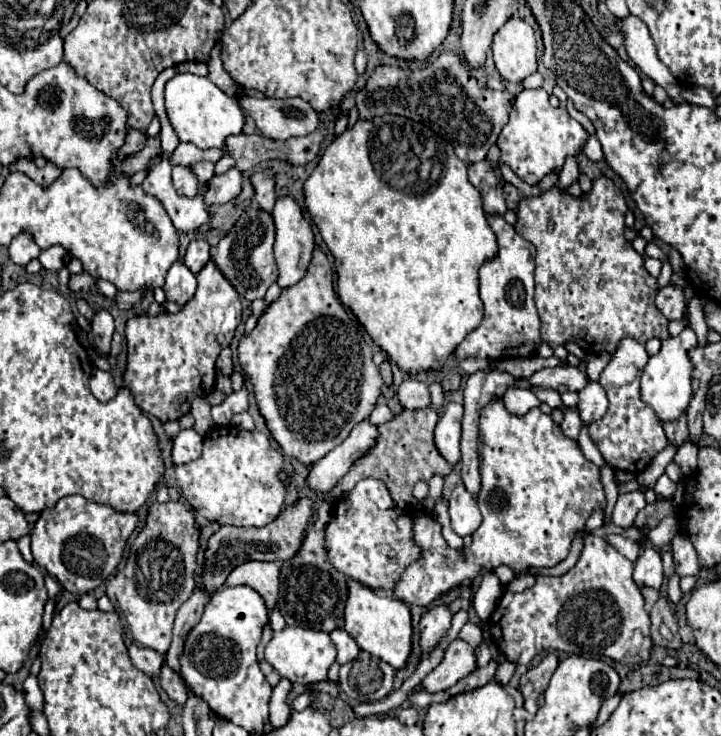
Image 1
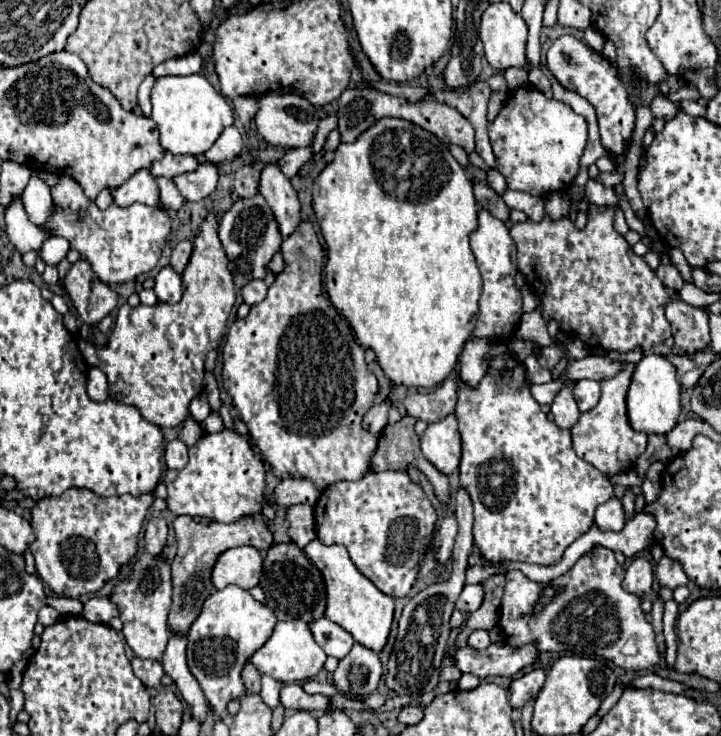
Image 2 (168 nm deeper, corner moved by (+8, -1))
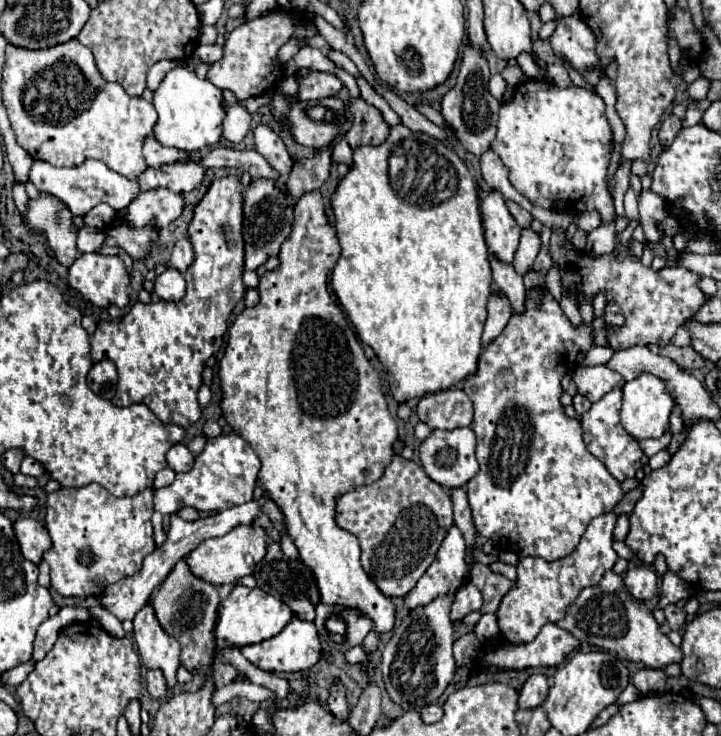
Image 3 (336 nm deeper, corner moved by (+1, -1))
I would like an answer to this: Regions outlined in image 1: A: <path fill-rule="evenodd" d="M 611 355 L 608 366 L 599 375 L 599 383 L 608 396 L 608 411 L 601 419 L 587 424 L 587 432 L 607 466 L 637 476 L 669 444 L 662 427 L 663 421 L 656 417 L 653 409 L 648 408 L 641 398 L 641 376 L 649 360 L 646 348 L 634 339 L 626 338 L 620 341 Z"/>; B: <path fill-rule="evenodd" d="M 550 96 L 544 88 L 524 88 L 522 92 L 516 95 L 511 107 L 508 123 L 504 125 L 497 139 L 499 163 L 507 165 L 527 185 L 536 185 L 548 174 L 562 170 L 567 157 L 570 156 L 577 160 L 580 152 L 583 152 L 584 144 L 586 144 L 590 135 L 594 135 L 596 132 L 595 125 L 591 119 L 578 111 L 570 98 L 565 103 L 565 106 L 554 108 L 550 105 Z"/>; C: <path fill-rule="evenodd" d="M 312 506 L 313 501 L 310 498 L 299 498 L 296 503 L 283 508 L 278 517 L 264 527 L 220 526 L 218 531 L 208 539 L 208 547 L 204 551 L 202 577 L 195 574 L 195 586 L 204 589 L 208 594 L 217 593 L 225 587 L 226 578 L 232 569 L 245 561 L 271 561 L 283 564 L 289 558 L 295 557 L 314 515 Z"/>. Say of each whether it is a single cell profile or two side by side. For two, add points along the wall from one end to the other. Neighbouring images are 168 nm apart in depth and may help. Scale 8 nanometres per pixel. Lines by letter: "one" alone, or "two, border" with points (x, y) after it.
A: one
B: two, border (565, 106), (565, 110), (582, 125), (589, 135)
C: one

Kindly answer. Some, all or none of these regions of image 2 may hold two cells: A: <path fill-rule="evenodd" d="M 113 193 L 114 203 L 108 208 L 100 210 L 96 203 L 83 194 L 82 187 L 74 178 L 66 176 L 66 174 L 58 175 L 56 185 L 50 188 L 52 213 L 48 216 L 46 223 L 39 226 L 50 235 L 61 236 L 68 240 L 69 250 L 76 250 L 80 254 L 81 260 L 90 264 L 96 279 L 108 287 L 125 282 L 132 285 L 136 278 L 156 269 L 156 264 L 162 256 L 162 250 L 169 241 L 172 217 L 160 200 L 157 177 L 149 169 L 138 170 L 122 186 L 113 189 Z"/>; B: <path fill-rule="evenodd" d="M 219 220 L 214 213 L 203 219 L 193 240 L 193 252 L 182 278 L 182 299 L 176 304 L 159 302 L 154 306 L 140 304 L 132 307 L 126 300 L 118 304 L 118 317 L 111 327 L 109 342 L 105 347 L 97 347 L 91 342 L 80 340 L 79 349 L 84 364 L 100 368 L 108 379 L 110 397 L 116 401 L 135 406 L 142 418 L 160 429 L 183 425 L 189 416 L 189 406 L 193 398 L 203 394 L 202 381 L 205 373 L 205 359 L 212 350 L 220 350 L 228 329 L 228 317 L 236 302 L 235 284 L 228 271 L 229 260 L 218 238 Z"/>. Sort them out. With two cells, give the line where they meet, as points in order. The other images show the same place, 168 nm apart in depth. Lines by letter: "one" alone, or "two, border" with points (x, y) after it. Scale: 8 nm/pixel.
A: two, border (113, 203), (124, 206), (138, 202), (165, 210)
B: one

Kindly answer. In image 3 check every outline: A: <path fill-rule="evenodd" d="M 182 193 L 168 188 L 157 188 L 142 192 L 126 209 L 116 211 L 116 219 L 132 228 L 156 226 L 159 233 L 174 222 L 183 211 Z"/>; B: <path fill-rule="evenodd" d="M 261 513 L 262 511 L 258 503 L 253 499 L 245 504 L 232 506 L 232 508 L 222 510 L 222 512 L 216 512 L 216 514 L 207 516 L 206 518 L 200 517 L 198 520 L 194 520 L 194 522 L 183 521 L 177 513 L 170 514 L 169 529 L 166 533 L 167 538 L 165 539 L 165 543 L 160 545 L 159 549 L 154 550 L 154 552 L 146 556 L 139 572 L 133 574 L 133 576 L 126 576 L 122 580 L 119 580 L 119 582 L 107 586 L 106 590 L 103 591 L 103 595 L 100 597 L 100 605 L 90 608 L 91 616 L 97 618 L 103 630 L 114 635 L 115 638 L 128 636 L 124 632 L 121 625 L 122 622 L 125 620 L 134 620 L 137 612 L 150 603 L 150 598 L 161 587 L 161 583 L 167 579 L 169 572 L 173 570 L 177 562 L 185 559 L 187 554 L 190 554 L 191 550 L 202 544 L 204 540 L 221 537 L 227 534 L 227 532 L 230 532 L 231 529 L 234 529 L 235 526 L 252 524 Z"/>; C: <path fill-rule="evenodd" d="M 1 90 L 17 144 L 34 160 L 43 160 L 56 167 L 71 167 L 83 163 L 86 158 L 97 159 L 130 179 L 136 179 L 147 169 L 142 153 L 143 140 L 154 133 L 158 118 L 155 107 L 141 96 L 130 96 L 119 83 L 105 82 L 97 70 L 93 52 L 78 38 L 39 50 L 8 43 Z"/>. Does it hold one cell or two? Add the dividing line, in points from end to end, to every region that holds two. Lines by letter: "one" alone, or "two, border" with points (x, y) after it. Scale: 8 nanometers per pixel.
A: one
B: two, border (100, 605), (110, 611), (121, 622)
C: one

